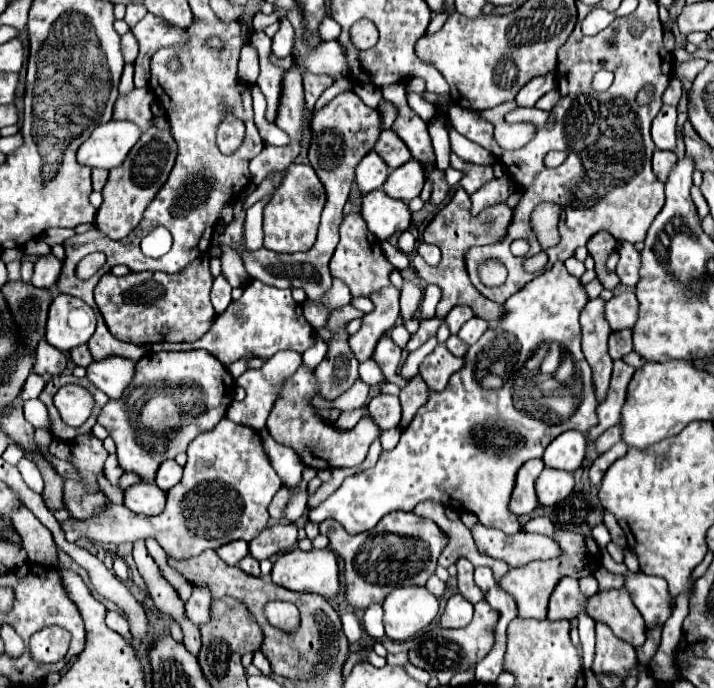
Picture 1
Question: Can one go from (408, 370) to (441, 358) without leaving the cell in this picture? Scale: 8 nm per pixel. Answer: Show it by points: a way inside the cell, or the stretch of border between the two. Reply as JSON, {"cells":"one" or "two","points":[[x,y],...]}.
{"cells":"two","points":[[419,375],[419,367],[422,363],[422,360],[424,360],[424,358],[426,358],[428,354],[431,354],[438,345]]}

